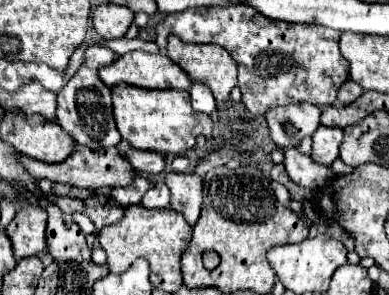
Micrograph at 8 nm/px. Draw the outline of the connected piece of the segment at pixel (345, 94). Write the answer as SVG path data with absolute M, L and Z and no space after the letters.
M347 80L347 82L339 88L339 96L337 96L337 100L339 100L341 104L351 104L351 102L355 102L361 94L363 94L363 88L361 88L357 82Z

